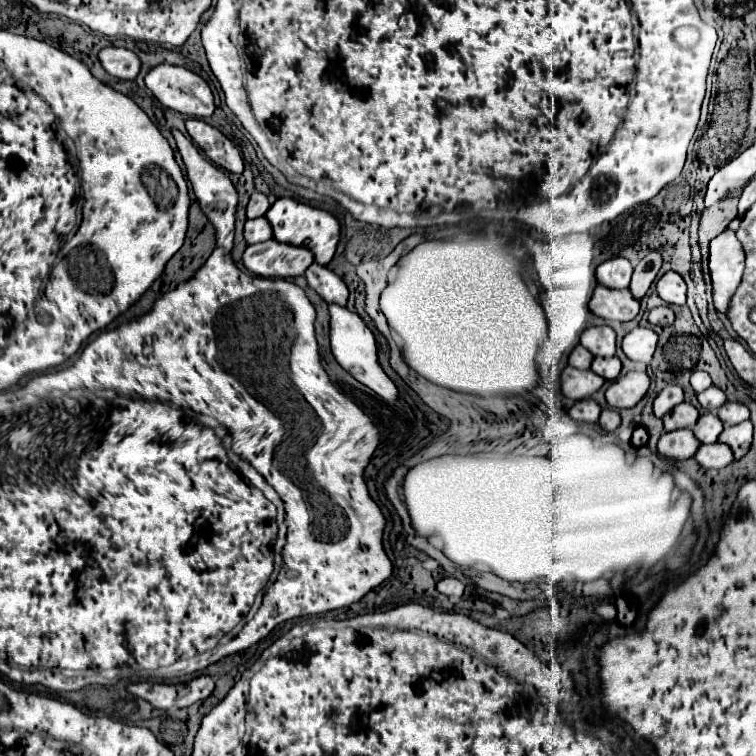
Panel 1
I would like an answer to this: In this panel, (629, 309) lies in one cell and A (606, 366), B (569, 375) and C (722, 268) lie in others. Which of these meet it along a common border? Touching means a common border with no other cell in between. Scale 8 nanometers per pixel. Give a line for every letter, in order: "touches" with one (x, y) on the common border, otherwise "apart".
A: apart
B: apart
C: apart

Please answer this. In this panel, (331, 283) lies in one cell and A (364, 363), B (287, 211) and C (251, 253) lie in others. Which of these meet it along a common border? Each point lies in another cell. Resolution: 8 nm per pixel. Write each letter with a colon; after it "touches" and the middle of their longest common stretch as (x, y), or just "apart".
A: touches (337, 304)
B: touches (320, 263)
C: touches (307, 267)

